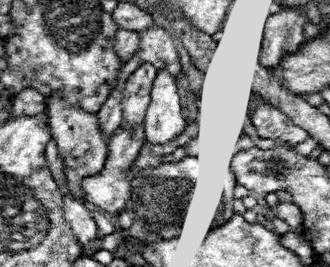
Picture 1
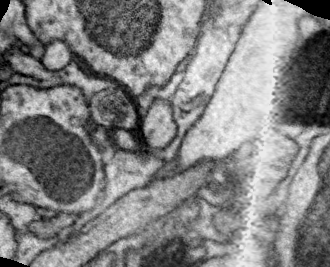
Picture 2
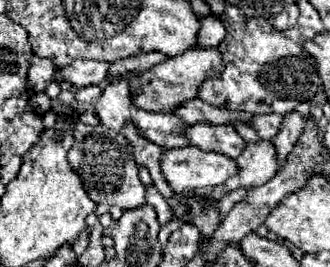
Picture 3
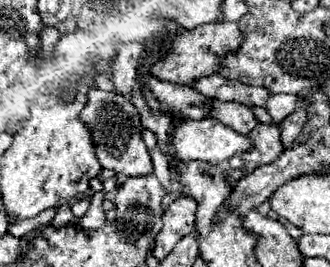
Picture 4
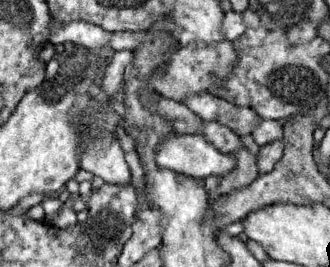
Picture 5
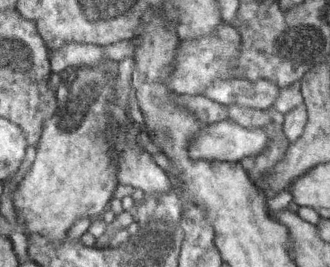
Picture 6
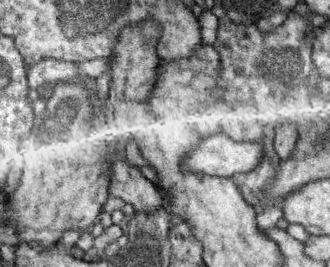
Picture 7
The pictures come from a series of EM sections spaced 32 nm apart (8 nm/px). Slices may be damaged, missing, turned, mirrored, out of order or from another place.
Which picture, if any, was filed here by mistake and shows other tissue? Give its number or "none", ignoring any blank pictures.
2

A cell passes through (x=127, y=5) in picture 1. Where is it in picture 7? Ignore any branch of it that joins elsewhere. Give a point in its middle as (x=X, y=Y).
(x=286, y=140)

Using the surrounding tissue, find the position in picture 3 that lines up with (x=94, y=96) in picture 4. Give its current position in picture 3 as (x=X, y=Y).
(x=83, y=134)

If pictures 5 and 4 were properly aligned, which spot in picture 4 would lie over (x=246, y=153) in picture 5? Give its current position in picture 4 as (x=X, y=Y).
(x=265, y=132)

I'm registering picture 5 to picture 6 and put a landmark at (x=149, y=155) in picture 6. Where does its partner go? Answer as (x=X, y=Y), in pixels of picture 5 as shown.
(x=119, y=149)

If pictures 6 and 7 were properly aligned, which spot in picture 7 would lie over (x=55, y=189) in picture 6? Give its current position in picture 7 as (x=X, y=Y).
(x=44, y=200)

